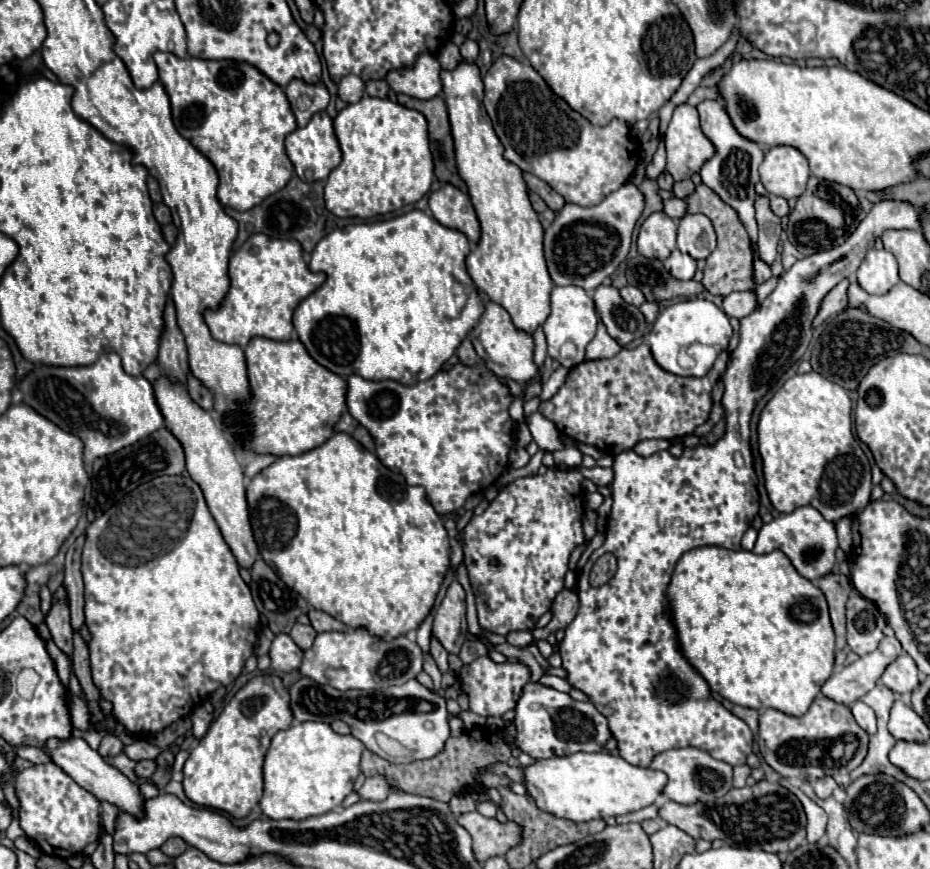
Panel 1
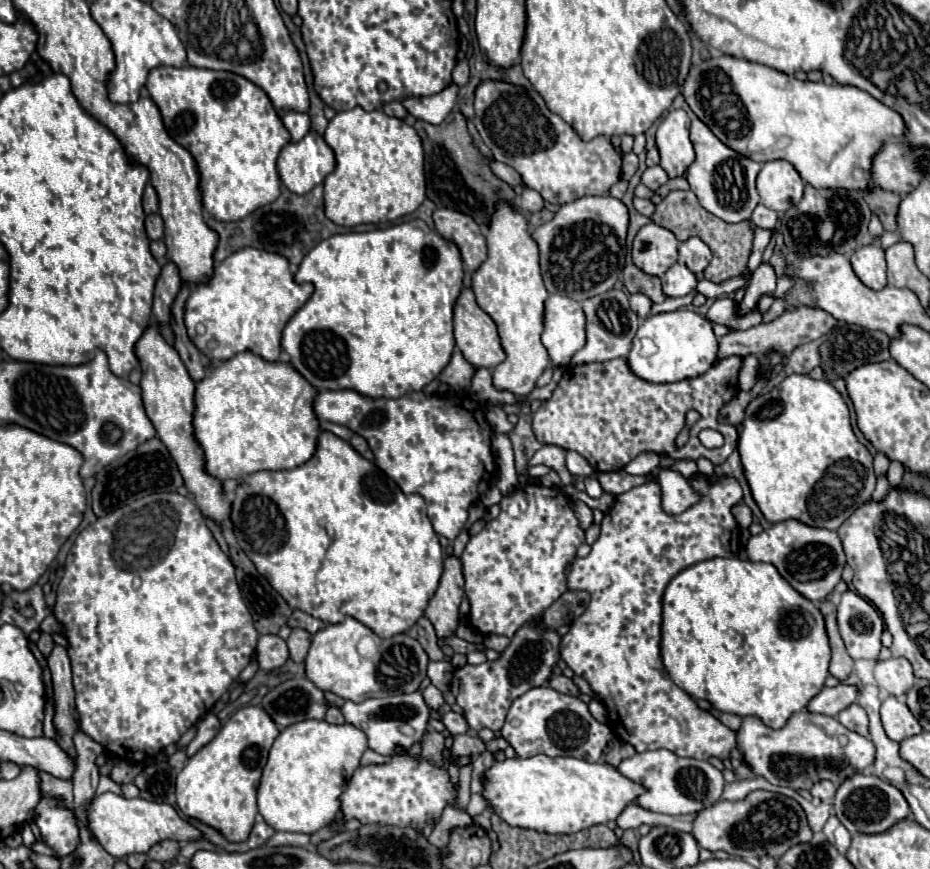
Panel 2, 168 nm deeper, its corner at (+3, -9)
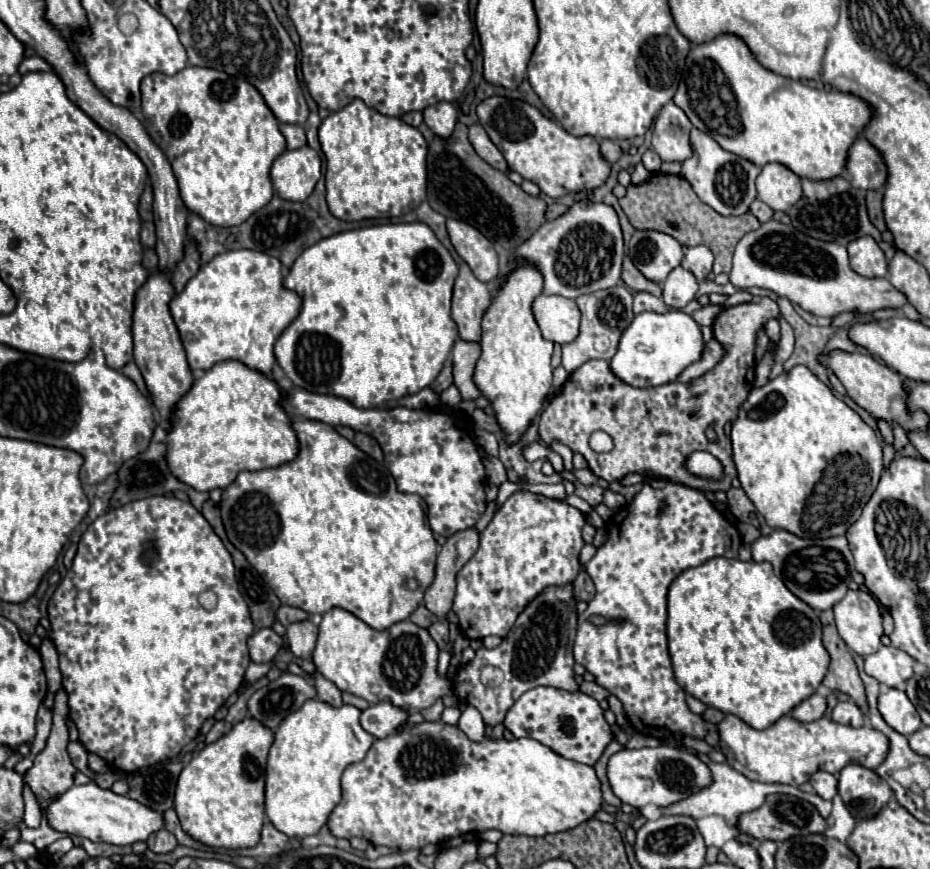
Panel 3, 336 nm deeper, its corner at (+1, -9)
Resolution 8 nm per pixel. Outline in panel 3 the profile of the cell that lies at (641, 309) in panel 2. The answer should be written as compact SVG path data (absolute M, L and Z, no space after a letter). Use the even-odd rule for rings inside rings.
M637 292L637 294L635 294L635 300L633 300L633 312L635 312L635 314L641 314L641 312L645 312L645 310L663 314L667 308L665 308L665 304L663 304L659 298L655 298L653 294L649 294L649 292Z

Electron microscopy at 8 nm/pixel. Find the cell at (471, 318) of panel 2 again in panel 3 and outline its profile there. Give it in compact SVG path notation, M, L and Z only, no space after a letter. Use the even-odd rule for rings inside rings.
M461 264L453 290L451 318L459 328L459 338L465 342L481 342L481 314L489 306L491 292L485 282L477 280L467 264Z

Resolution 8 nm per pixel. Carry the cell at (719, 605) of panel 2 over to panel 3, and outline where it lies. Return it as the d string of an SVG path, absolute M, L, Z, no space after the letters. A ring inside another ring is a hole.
M711 558L701 566L689 568L669 586L667 612L667 640L677 684L703 704L735 714L757 730L765 730L781 716L791 714L797 704L819 688L827 674L831 658L821 644L817 612L787 590L773 574L769 562Z

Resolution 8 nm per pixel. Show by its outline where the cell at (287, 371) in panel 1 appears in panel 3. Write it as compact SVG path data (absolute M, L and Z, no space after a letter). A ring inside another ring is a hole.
M225 360L197 378L191 390L179 400L171 418L173 430L167 434L167 462L173 474L201 492L225 488L243 470L265 470L283 466L299 454L297 434L291 428L291 416L283 408L285 390L269 374L261 374L239 360Z

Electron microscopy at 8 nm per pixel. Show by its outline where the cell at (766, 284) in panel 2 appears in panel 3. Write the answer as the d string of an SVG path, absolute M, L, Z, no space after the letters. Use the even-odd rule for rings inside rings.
M761 298L757 304L755 302L743 302L739 306L731 306L731 308L723 308L721 314L715 318L713 324L713 332L715 338L719 342L741 342L741 344L731 344L729 354L707 374L703 374L701 378L693 380L693 382L669 382L657 388L635 388L625 384L623 380L619 380L609 362L607 360L589 360L585 362L581 368L577 368L567 382L563 384L561 392L547 404L547 408L539 414L539 438L543 444L551 446L553 440L561 442L565 446L569 446L573 452L579 452L587 462L589 468L593 470L595 476L613 482L613 480L621 480L623 476L631 474L631 472L649 472L651 476L657 478L667 478L697 490L729 490L731 488L731 480L735 478L735 464L731 460L731 442L723 432L723 426L727 422L735 422L741 404L745 402L749 390L753 388L753 380L755 380L755 360L753 360L753 352L755 352L755 334L757 330L769 320L769 318L777 318L779 316L779 306L775 300L771 298ZM709 424L715 424L715 432L717 432L717 442L709 442L709 438L705 436L705 430ZM597 430L607 432L613 438L613 452L607 454L597 454L589 448L589 436ZM697 452L709 452L713 454L721 464L723 464L723 478L721 480L709 480L703 476L695 476L685 468L685 460Z

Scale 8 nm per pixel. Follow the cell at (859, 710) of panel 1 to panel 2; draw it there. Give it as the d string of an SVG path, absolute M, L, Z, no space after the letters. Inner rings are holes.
M851 704L851 706L847 706L845 710L841 710L841 712L837 714L837 720L839 720L845 728L849 728L849 730L853 730L853 732L859 732L859 734L863 734L863 736L869 734L869 730L867 730L867 724L869 724L867 712L865 712L859 704Z

